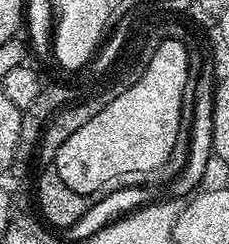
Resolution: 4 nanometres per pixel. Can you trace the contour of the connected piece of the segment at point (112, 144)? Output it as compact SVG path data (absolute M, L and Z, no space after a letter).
M173 37L170 45L159 46L161 46L161 50L157 51L153 49L153 54L146 63L147 72L145 78L139 79L139 81L129 89L124 90L117 99L112 100L109 106L104 107L97 115L92 116L87 123L83 124L83 127L75 131L75 133L59 147L55 160L55 168L59 171L59 179L63 179L63 183L67 183L67 187L71 187L71 191L91 193L94 195L100 194L100 189L109 187L112 180L116 177L131 177L135 171L151 171L152 169L157 169L171 155L171 149L175 145L176 135L179 134L179 131L183 128L182 107L184 103L184 89L191 84L191 77L189 77L189 49L180 39L175 37Z

